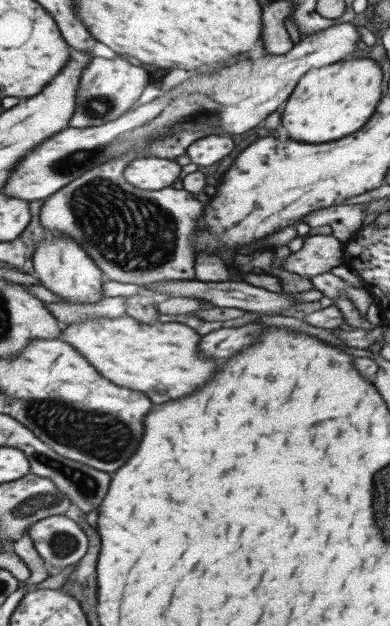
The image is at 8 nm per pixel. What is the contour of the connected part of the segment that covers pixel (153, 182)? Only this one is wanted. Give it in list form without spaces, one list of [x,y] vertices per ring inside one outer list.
[[[146,157],[133,159],[124,167],[124,182],[144,191],[157,191],[169,187],[178,177],[180,166],[174,159]]]

